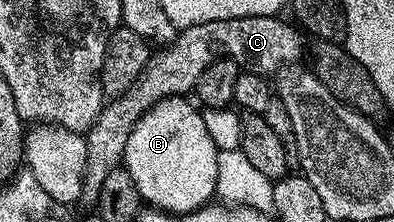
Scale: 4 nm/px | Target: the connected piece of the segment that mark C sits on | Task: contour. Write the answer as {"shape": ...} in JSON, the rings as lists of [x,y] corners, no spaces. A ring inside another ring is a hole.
{"shape":[[[242,17],[241,19],[217,19],[213,23],[197,23],[193,27],[182,30],[170,45],[156,50],[139,80],[123,93],[112,98],[99,113],[94,127],[88,130],[87,153],[88,168],[83,176],[82,204],[98,206],[99,192],[105,183],[109,171],[117,169],[123,160],[125,144],[133,127],[161,98],[182,97],[190,94],[195,88],[197,79],[201,79],[201,71],[209,67],[219,57],[232,57],[239,64],[240,70],[249,73],[275,75],[288,67],[294,66],[299,56],[304,56],[303,37],[294,29],[294,24],[286,25],[273,17]]]}

